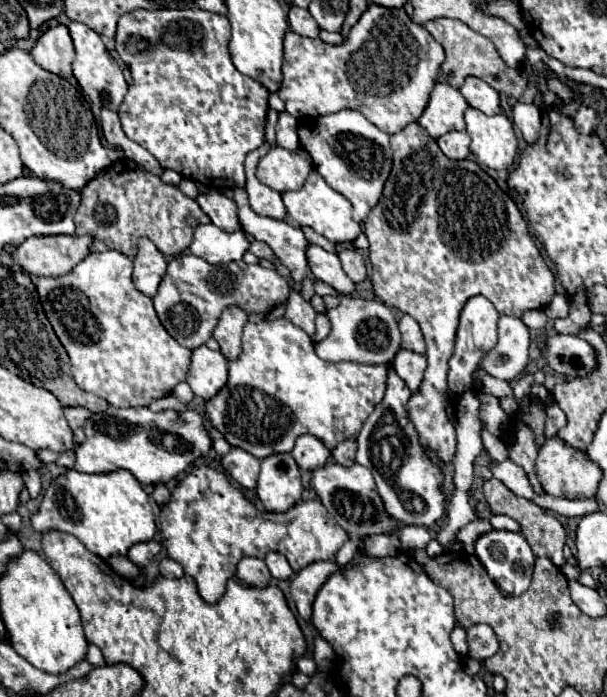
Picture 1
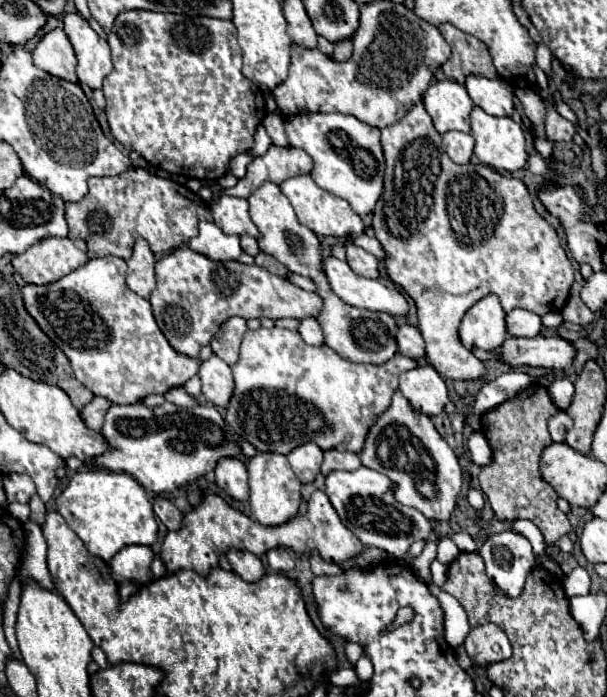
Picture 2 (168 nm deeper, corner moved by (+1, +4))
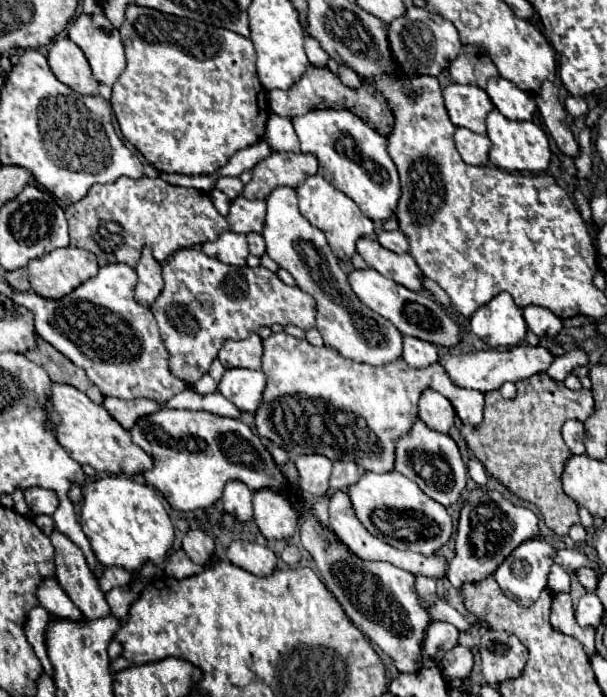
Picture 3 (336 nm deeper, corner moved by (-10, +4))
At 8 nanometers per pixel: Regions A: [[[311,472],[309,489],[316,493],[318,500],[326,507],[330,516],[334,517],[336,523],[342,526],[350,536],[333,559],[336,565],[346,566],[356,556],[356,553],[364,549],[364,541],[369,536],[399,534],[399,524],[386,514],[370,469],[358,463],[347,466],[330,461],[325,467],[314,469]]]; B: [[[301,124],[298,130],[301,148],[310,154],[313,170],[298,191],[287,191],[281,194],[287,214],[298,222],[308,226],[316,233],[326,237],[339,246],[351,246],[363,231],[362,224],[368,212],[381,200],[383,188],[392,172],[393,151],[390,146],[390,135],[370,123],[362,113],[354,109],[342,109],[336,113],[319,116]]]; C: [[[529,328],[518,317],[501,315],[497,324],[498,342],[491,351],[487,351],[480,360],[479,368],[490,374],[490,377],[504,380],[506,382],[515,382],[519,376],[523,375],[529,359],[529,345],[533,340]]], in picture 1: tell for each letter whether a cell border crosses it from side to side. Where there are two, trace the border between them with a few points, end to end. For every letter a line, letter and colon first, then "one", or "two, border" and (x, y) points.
A: one
B: two, border (313, 170), (351, 204), (352, 217), (361, 225)
C: one

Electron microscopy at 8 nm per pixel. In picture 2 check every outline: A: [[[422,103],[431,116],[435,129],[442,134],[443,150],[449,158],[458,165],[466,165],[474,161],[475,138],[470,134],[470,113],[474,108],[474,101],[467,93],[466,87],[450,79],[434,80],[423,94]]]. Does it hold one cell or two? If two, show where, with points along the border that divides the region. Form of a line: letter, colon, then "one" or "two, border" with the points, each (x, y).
A: two, border (469, 133), (451, 129), (446, 130), (442, 134)

